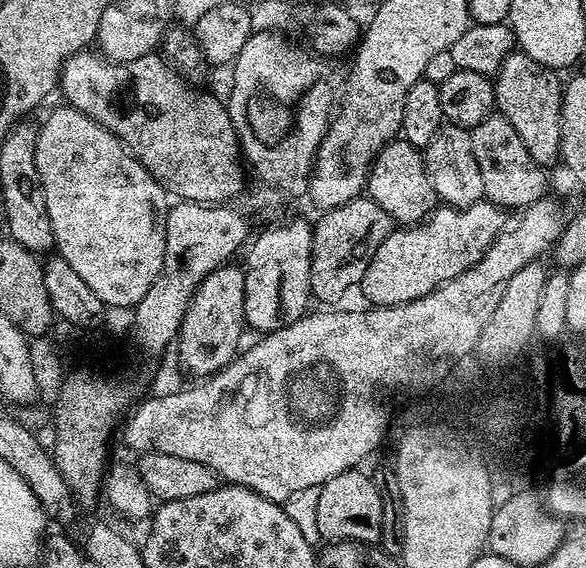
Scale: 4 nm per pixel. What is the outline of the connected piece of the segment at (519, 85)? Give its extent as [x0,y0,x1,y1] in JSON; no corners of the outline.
[493,51,563,167]

